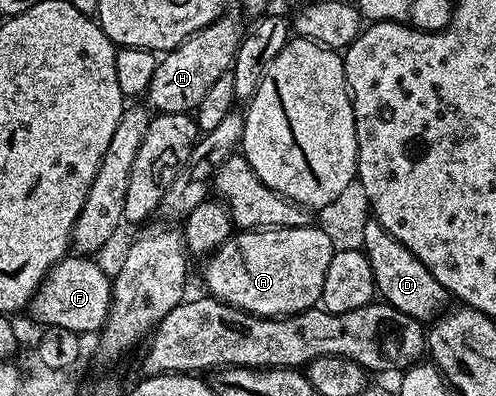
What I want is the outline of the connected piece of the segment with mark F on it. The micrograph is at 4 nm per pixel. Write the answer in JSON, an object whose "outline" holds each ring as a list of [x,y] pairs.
{"outline":[[[64,257],[59,262],[47,270],[47,275],[39,283],[35,290],[35,295],[29,304],[29,312],[33,318],[43,327],[60,327],[75,331],[81,337],[87,337],[87,334],[98,333],[102,331],[105,321],[109,317],[111,308],[111,288],[113,279],[110,274],[106,275],[91,257]]]}

